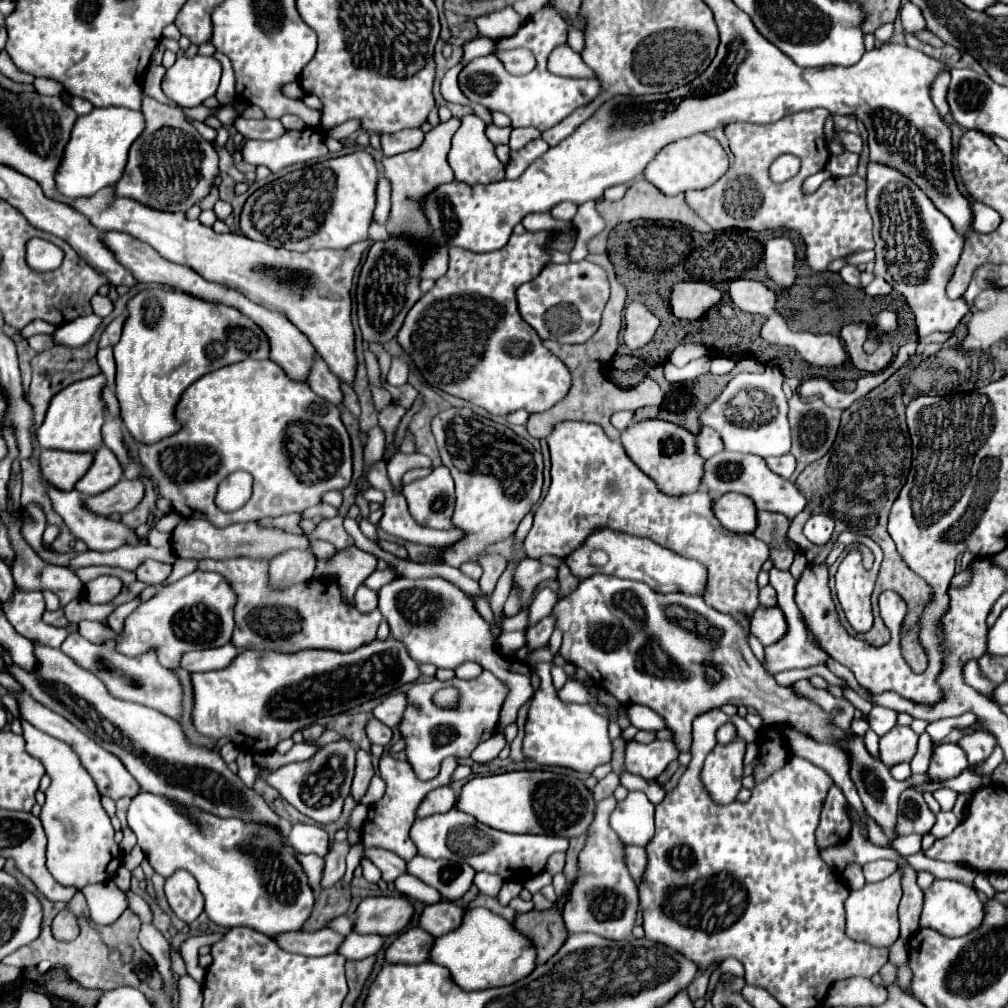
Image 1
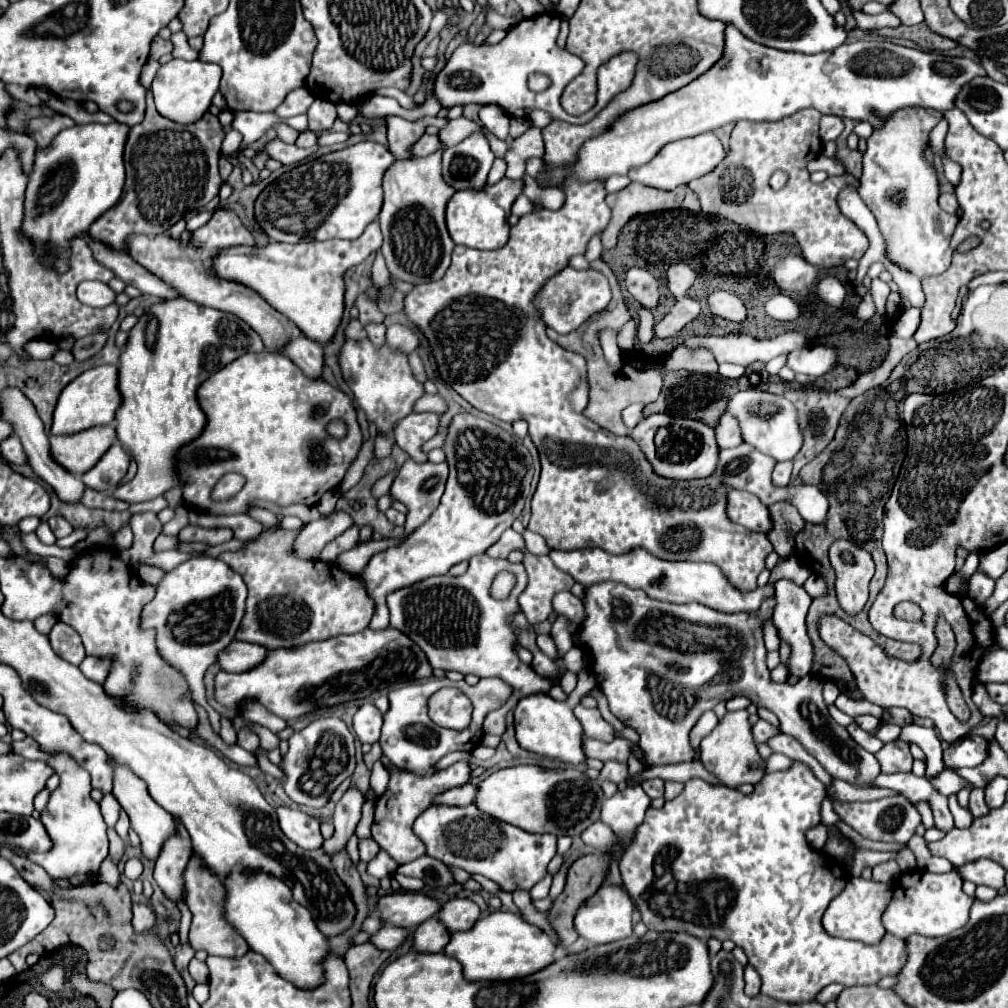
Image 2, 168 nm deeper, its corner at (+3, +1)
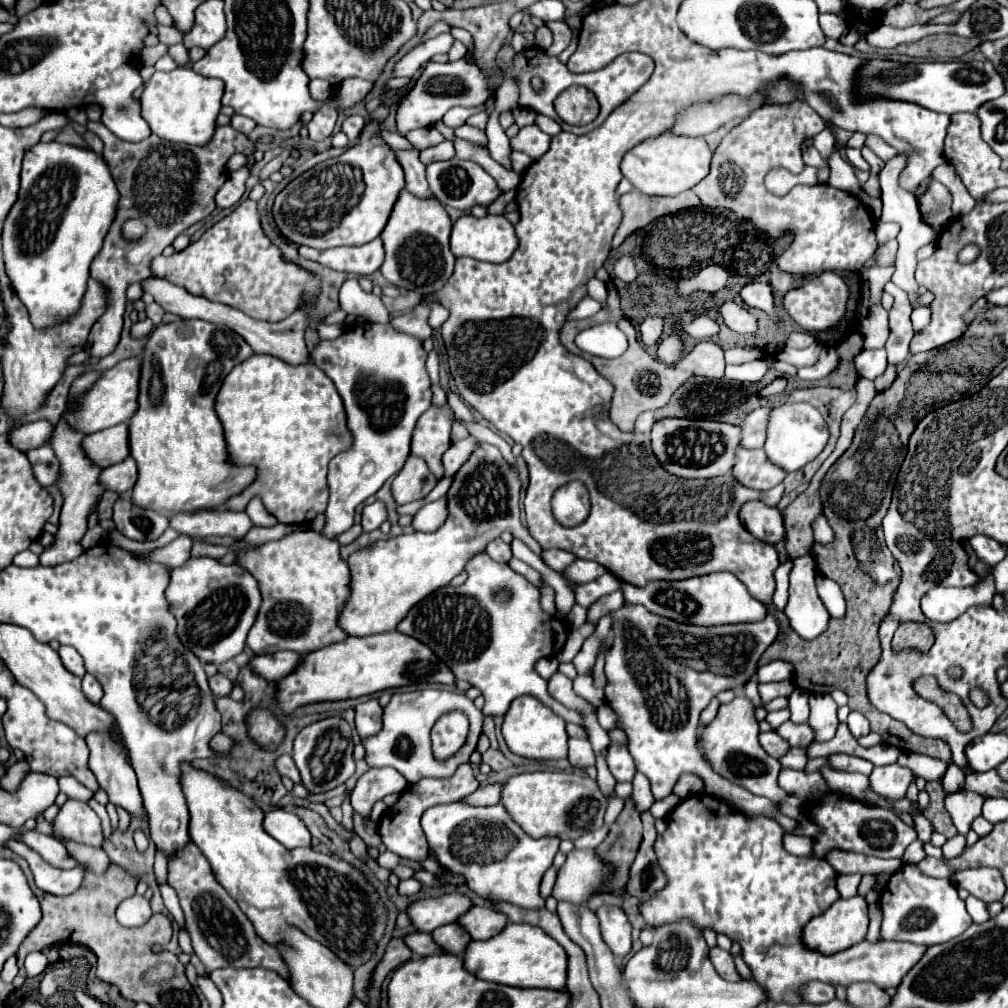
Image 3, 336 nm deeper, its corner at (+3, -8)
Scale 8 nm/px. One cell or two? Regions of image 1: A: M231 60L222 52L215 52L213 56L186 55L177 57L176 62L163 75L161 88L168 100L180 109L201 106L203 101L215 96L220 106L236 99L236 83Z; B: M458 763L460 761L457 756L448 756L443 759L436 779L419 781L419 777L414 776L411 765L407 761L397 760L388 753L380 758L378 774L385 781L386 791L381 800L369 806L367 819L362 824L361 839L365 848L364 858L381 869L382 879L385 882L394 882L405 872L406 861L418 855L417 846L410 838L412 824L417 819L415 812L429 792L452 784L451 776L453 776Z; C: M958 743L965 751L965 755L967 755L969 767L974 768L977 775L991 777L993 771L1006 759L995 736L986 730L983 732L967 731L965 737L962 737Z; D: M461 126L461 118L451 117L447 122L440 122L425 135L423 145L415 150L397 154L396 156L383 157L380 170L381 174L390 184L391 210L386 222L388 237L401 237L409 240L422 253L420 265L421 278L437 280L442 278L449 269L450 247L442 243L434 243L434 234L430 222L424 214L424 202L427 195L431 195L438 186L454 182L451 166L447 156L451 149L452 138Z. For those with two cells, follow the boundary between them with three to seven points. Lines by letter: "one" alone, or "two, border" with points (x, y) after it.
A: two, border (213, 56), (221, 65), (221, 75), (216, 86), (215, 95)
B: two, border (365, 849), (371, 846), (388, 849), (405, 861)
C: two, border (998, 744), (987, 757), (974, 768)
D: one

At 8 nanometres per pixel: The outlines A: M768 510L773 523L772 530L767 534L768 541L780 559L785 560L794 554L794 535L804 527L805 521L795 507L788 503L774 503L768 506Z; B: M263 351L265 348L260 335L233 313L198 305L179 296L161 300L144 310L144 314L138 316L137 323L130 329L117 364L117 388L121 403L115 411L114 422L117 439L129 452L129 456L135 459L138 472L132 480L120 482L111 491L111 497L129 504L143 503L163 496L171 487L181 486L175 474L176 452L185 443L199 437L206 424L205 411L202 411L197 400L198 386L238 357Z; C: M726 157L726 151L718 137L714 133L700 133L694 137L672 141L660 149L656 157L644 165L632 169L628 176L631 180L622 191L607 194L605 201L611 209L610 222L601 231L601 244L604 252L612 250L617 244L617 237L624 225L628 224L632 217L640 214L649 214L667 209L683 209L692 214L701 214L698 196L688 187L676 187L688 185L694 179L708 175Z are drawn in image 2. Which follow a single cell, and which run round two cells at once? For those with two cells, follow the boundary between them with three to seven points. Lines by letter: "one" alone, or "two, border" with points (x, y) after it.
A: one
B: one
C: two, border (631, 182), (642, 182), (648, 186), (654, 186), (663, 190), (675, 189)

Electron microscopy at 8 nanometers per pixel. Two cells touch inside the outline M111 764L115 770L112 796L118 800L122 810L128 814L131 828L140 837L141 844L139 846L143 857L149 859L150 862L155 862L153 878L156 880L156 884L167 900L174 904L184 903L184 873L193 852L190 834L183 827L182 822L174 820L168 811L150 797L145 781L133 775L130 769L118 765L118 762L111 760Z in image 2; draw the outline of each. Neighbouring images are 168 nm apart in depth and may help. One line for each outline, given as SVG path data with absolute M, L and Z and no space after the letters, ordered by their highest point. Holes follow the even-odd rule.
M111 760L111 764L115 770L112 796L118 800L122 810L128 814L131 828L140 837L141 844L139 846L143 857L149 859L150 862L155 862L157 856L160 856L165 840L177 832L176 820L150 797L145 781L133 775L130 769L118 765L118 762Z
M176 820L177 832L165 840L160 856L157 856L153 878L163 894L170 902L185 902L184 873L191 859L193 847L190 834L183 823Z

